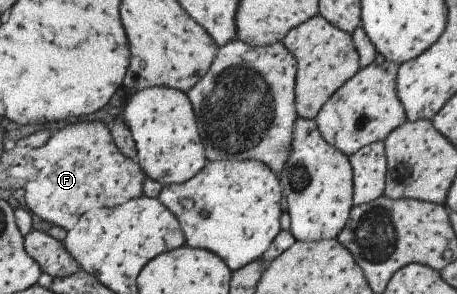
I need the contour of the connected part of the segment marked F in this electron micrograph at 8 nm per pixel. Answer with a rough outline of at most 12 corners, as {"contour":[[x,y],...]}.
{"contour":[[74,122],[31,150],[26,206],[73,229],[143,195],[139,160],[106,123]]}

